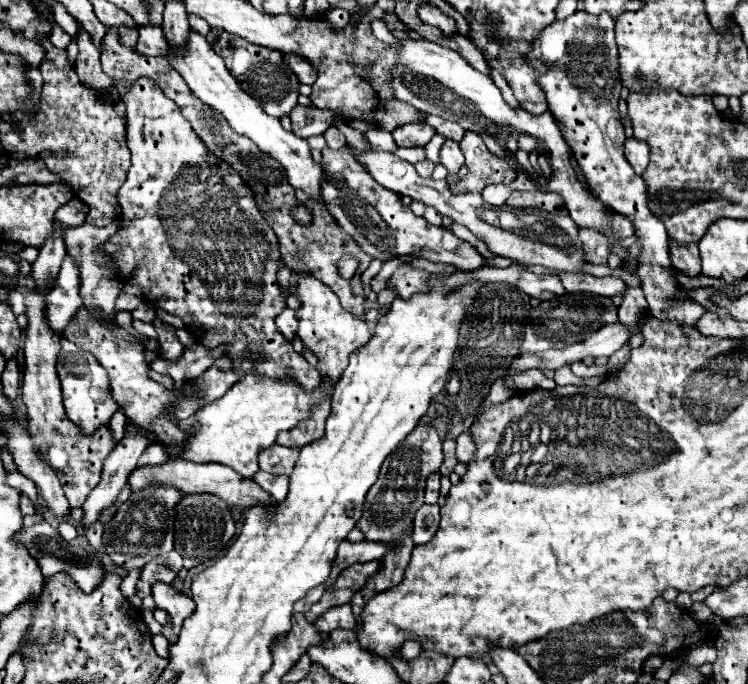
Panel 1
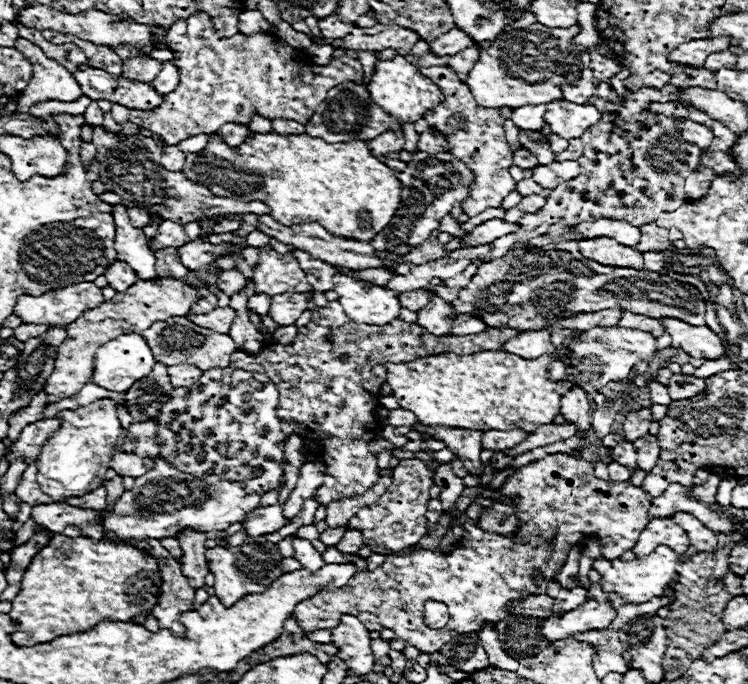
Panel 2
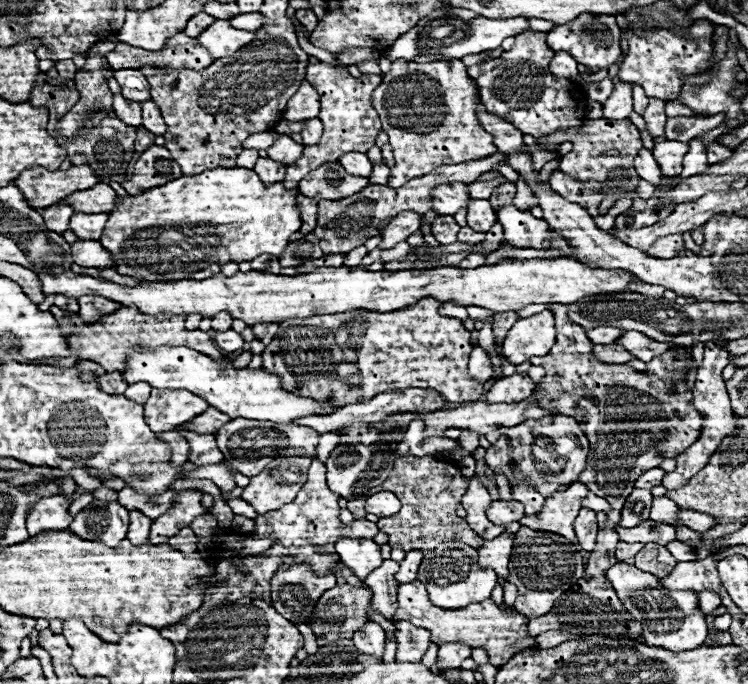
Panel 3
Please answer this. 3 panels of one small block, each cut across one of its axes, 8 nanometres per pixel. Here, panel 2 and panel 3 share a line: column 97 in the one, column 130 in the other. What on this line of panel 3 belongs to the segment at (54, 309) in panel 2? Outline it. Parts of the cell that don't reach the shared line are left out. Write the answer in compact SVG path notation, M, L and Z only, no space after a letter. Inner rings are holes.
M532 258L532 260L502 260L492 266L478 266L472 270L434 268L434 270L400 270L400 272L368 272L366 268L320 268L300 276L278 276L264 272L236 272L234 276L214 274L206 280L176 280L152 282L138 286L124 286L104 282L94 276L80 276L72 270L62 274L38 274L44 294L64 294L66 298L80 298L88 294L104 296L122 306L136 306L138 312L158 316L200 314L214 318L226 310L232 318L244 320L248 326L262 322L284 322L288 318L310 318L318 314L338 314L354 308L374 312L392 312L412 302L432 296L438 302L458 302L462 306L482 306L492 312L522 310L528 304L574 304L580 298L610 292L628 292L634 274L626 270L592 268L574 258Z

